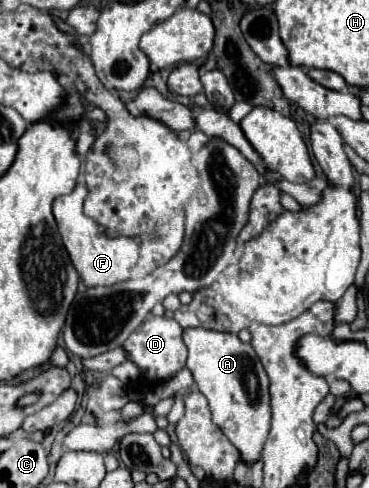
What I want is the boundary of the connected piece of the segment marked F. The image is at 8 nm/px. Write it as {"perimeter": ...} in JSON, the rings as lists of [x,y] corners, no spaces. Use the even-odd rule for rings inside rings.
{"perimeter":[[[77,183],[71,193],[61,195],[53,201],[53,215],[57,219],[63,245],[69,251],[71,263],[87,287],[121,283],[129,277],[133,265],[139,259],[139,245],[131,237],[105,237],[105,227],[101,227],[95,219],[83,213],[85,197],[87,197],[87,185]]]}

